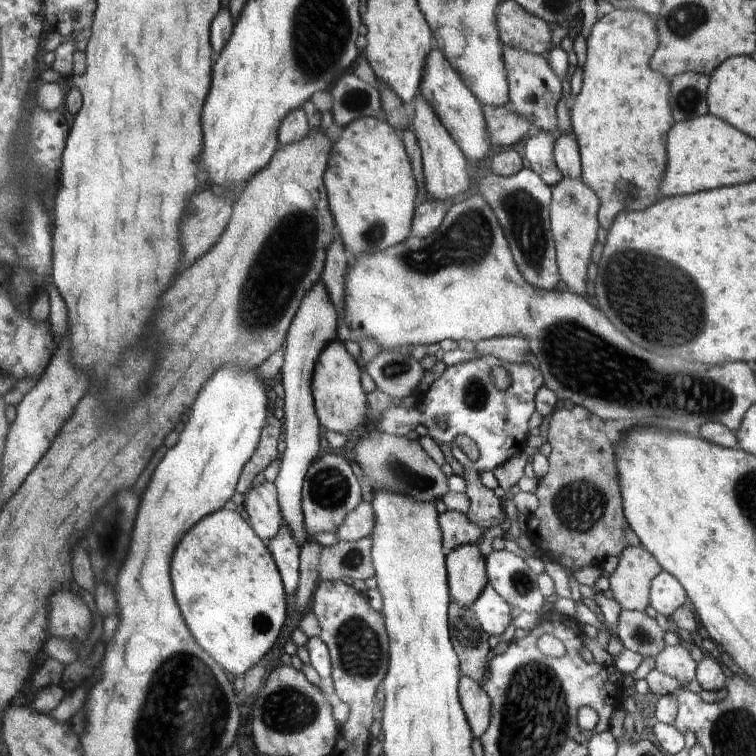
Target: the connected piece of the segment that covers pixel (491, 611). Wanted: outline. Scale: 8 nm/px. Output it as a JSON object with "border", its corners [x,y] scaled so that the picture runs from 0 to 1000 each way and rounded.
{"border":[[[648,774],[640,778],[623,806],[628,810],[635,828],[651,841],[664,841],[679,819],[675,817],[675,799]]]}

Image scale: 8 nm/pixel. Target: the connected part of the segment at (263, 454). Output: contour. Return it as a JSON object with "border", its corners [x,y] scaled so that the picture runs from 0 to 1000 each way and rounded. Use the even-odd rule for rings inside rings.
{"border":[[[364,545],[353,554],[353,563],[348,567],[343,593],[332,608],[323,616],[321,627],[317,627],[312,649],[321,653],[321,656],[325,653],[325,643],[331,643],[336,630],[341,630],[357,611],[362,611],[370,603],[368,585],[370,585],[370,577],[373,577],[373,561],[368,556],[368,549],[368,545]]]}

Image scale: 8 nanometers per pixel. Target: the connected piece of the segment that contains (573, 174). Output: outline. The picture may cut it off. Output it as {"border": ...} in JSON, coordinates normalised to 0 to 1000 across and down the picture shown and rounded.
{"border":[[[759,175],[741,176],[733,188],[734,216],[745,228],[746,235],[769,235],[769,206]]]}

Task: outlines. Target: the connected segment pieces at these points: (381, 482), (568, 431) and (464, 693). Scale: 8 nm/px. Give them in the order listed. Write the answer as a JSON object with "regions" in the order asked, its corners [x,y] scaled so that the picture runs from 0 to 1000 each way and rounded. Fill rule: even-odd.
{"regions":[[[[492,566],[487,577],[470,590],[468,608],[476,616],[481,631],[489,639],[492,651],[534,651],[553,664],[577,665],[593,652],[590,630],[582,616],[556,593],[553,582],[540,582],[537,577],[499,570]]],[[[765,536],[757,542],[735,542],[722,577],[730,597],[724,604],[725,624],[712,636],[708,651],[709,675],[697,687],[702,717],[754,758],[802,735],[817,738],[829,722],[847,722],[847,713],[825,683],[815,595],[802,577],[799,554]]],[[[612,894],[607,899],[607,923],[611,926],[612,939],[627,974],[638,975],[648,963],[649,923],[646,923],[644,915],[628,898],[619,894]]]]}

